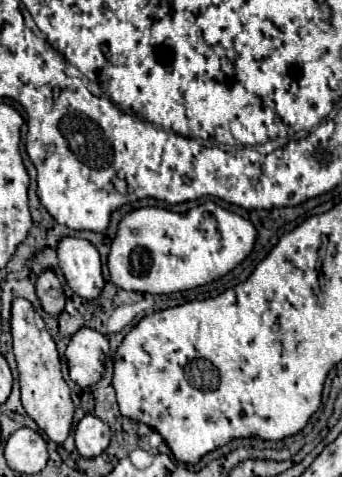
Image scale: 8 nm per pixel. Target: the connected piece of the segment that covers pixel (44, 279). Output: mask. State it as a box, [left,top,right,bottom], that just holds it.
[37,271,65,317]

